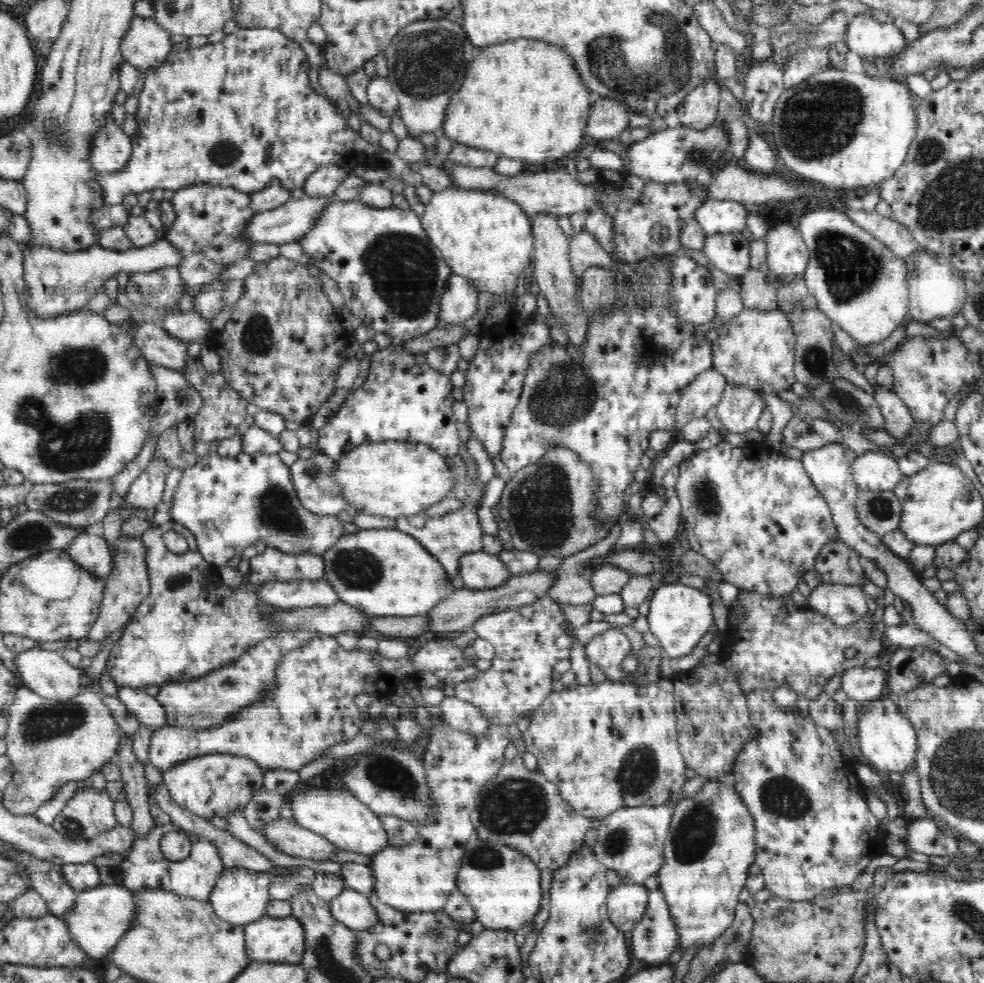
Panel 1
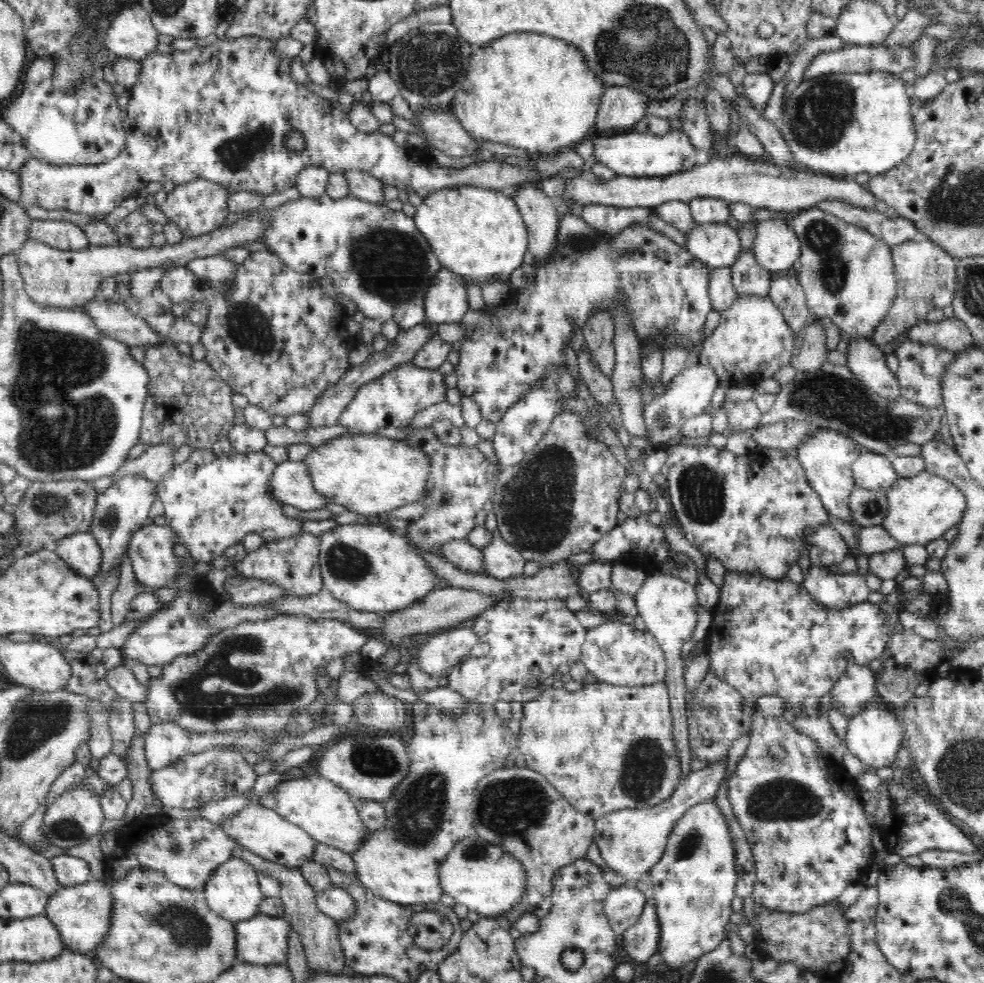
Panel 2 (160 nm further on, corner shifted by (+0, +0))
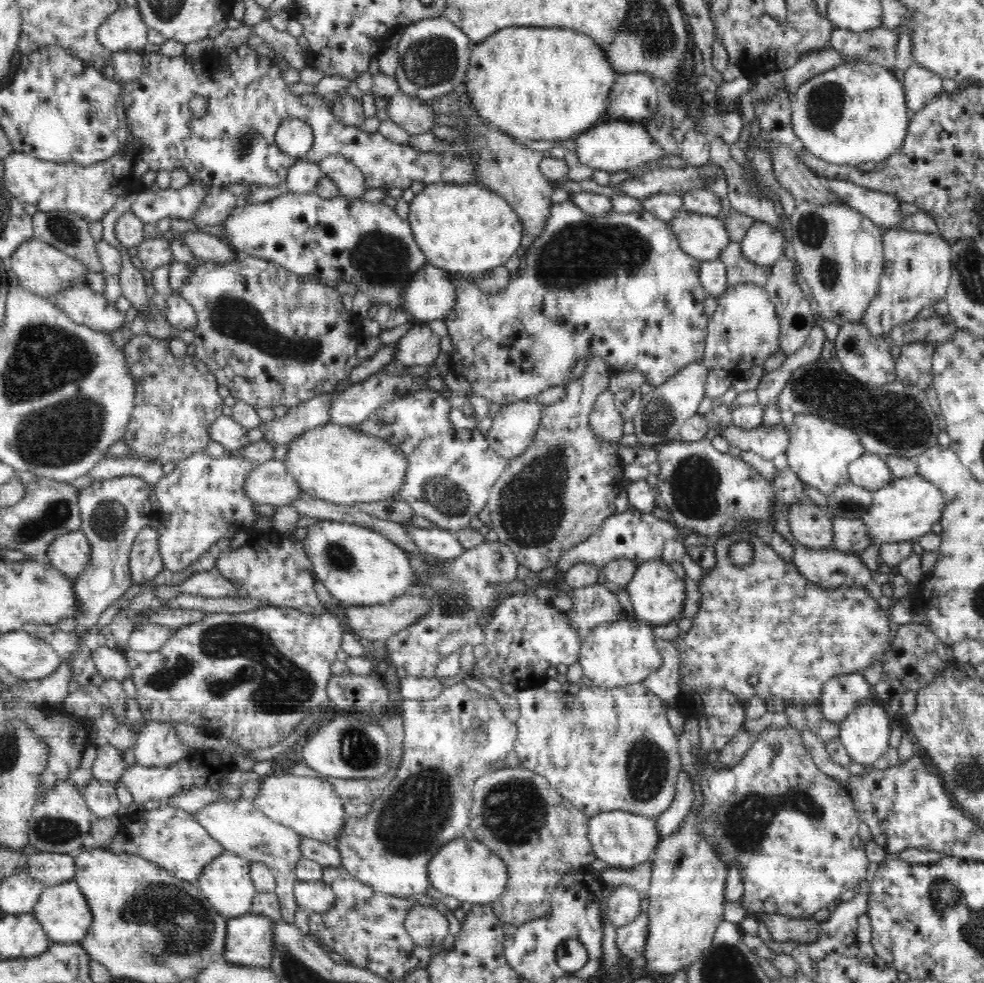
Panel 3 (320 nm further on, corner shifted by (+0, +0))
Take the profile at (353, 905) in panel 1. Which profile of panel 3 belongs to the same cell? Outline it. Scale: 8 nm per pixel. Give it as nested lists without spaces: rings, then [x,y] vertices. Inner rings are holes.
[[[296,881],[294,896],[300,908],[307,913],[323,913],[331,909],[335,903],[332,887],[324,881]]]

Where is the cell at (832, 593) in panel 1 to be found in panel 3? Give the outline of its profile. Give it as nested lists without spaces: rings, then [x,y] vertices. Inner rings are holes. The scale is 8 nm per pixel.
[[[799,543],[794,547],[792,563],[815,585],[833,589],[840,585],[865,586],[871,571],[859,556],[838,550],[810,550]]]

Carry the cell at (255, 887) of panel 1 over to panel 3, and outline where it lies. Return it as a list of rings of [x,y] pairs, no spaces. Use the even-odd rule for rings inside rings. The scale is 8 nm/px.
[[[225,850],[219,857],[205,866],[196,880],[196,884],[200,887],[202,894],[210,901],[212,907],[221,915],[226,918],[239,917],[249,912],[252,899],[257,893],[250,876],[250,867],[250,860]]]

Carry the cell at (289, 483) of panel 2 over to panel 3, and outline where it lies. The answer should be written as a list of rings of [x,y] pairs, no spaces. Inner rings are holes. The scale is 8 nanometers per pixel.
[[[270,459],[256,465],[244,483],[244,495],[256,505],[284,506],[300,498],[302,490],[282,460]]]

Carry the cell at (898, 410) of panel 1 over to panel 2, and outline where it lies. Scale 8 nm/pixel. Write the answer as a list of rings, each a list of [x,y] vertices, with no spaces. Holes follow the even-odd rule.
[[[850,337],[846,366],[880,397],[893,401],[901,396],[898,379],[886,365],[886,355],[870,338]]]

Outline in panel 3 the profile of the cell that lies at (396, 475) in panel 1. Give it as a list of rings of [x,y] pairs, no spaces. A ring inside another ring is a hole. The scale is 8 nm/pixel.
[[[334,423],[317,426],[296,436],[287,447],[288,452],[283,463],[292,479],[303,492],[326,502],[354,506],[357,502],[392,500],[396,494],[400,494],[406,480],[408,461],[397,446],[382,438],[354,431],[349,426]]]

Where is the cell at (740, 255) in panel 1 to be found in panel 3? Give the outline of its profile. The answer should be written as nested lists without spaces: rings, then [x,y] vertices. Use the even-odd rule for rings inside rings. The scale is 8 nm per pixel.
[[[680,209],[677,215],[667,223],[676,235],[680,248],[686,254],[700,261],[718,259],[722,249],[731,241],[726,226],[724,226],[724,221],[718,217],[699,215],[698,213],[690,213],[686,209]]]

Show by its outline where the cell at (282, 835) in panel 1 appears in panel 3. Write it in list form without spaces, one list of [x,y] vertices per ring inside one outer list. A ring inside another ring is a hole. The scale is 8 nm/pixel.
[[[241,797],[235,800],[220,799],[211,802],[191,815],[226,851],[250,861],[264,863],[268,868],[273,869],[275,881],[279,886],[273,892],[277,894],[282,907],[281,918],[286,923],[294,923],[294,913],[300,908],[293,893],[293,886],[297,881],[296,863],[302,857],[299,852],[302,836],[289,826],[270,820],[254,806],[251,799]]]

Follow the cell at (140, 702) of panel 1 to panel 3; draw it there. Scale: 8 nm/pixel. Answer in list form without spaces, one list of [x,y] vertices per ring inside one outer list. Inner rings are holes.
[[[98,645],[92,650],[91,657],[104,679],[116,678],[118,681],[123,681],[125,678],[131,678],[130,665],[125,653],[119,648]]]

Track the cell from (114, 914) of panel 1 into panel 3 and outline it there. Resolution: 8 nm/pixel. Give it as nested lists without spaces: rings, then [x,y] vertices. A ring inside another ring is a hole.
[[[73,880],[57,885],[45,886],[31,913],[41,924],[48,938],[54,943],[81,944],[93,921],[87,899]]]

